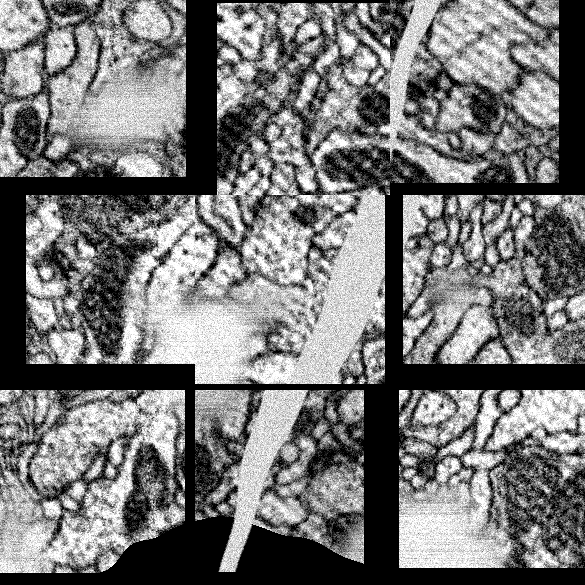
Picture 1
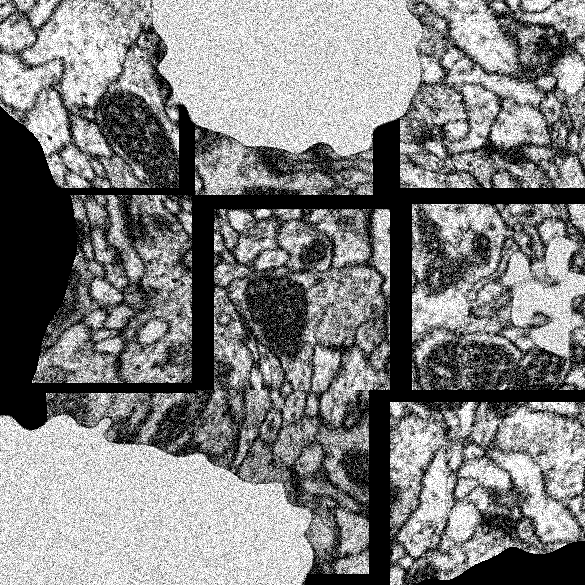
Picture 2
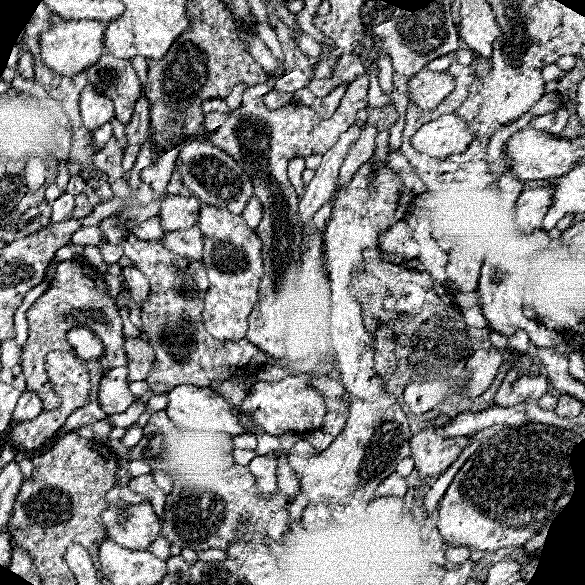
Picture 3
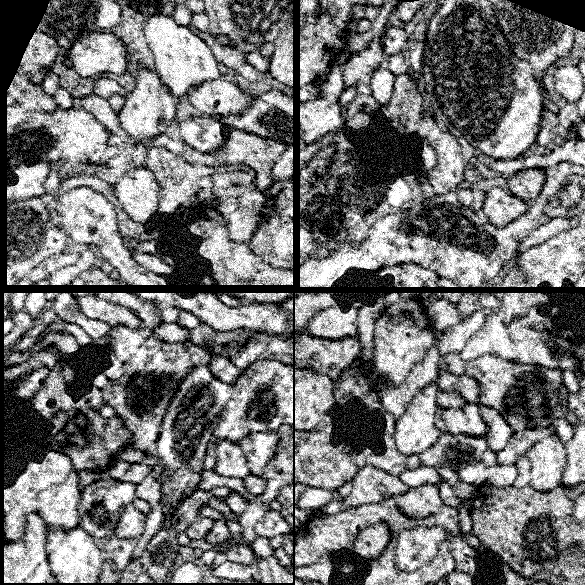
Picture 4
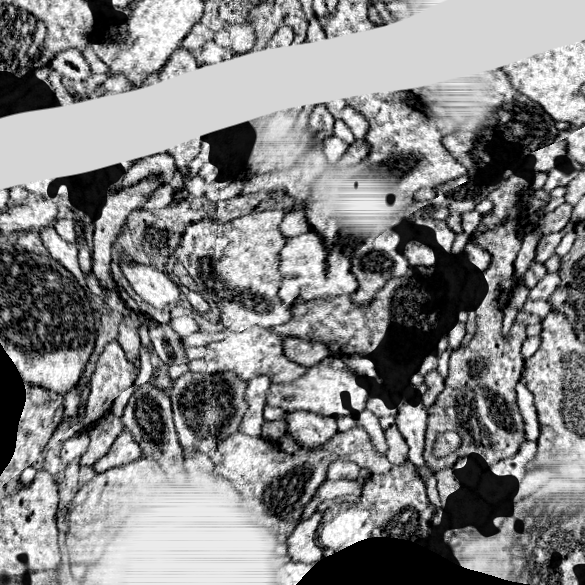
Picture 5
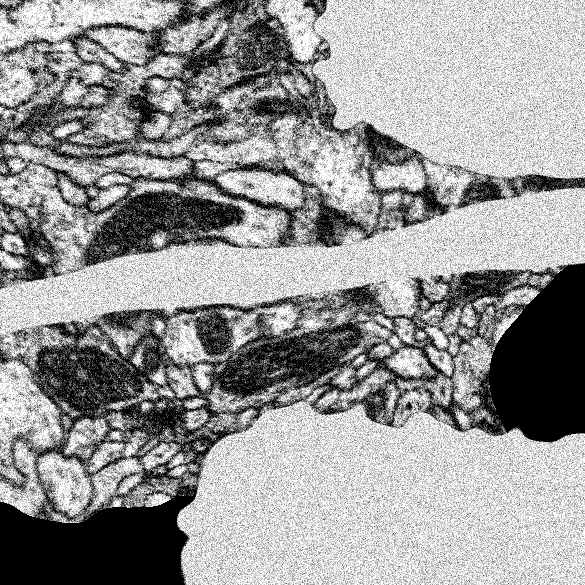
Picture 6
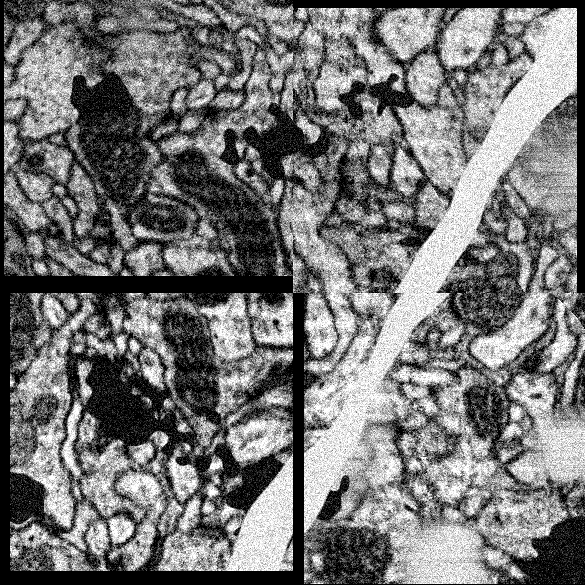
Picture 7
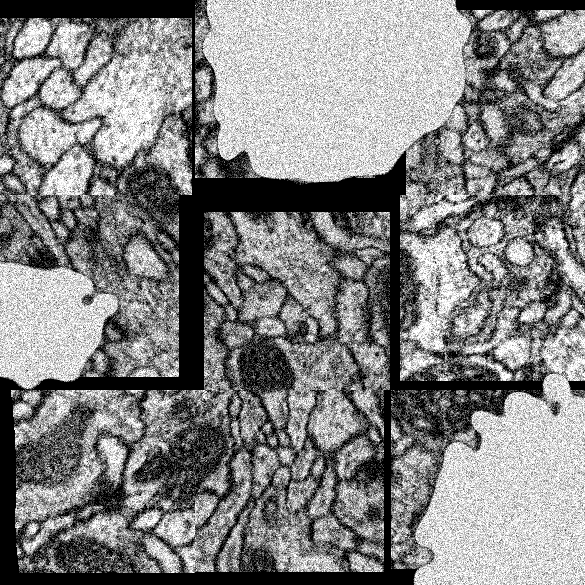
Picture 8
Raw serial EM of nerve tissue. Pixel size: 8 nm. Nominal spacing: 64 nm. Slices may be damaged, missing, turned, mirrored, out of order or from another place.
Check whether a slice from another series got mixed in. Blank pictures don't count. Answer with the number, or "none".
none

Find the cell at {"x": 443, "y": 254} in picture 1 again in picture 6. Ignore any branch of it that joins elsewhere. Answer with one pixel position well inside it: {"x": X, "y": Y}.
{"x": 288, "y": 398}

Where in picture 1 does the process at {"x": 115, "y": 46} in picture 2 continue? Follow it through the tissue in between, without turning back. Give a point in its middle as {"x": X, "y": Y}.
{"x": 471, "y": 37}

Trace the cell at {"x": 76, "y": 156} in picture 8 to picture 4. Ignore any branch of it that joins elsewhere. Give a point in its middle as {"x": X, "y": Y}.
{"x": 76, "y": 561}

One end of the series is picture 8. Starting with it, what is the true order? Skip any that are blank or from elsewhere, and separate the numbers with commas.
8, 2, 5, 6, 7, 3, 4, 1

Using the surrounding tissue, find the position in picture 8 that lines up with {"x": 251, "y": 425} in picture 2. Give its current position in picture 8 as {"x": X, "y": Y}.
{"x": 259, "y": 483}

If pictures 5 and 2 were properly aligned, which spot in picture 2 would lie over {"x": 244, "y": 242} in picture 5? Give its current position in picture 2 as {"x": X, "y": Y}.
{"x": 440, "y": 217}

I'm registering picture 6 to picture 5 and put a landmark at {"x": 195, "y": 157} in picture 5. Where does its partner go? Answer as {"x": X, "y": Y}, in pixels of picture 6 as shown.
{"x": 143, "y": 63}

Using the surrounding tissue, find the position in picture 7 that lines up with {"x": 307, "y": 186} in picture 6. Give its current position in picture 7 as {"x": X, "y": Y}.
{"x": 333, "y": 358}

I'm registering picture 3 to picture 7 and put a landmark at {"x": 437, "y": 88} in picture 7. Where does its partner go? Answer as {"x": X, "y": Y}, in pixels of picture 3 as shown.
{"x": 546, "y": 211}

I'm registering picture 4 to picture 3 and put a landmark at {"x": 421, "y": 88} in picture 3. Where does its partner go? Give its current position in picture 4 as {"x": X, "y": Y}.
{"x": 83, "y": 223}

